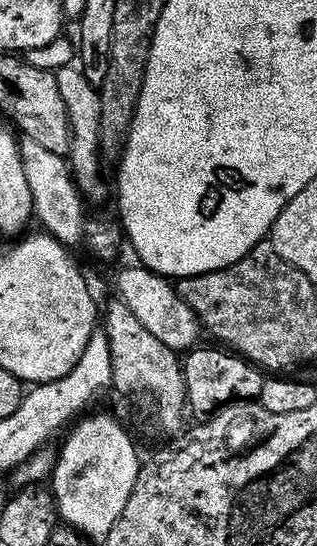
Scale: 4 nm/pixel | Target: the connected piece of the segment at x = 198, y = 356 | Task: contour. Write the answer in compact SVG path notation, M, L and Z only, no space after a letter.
M193 348L182 358L186 406L196 420L207 419L217 410L231 403L259 399L265 380L261 367L224 348L216 348L220 350L200 349Z

